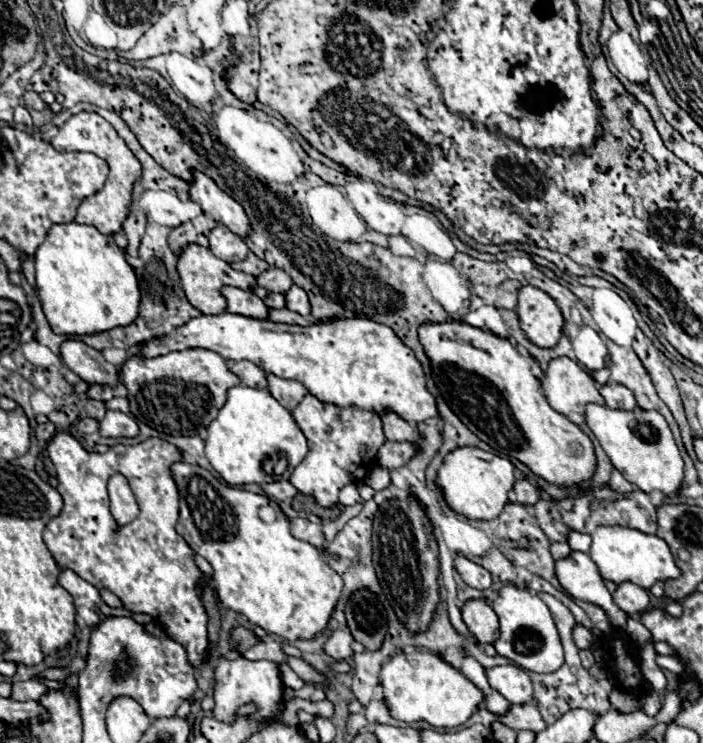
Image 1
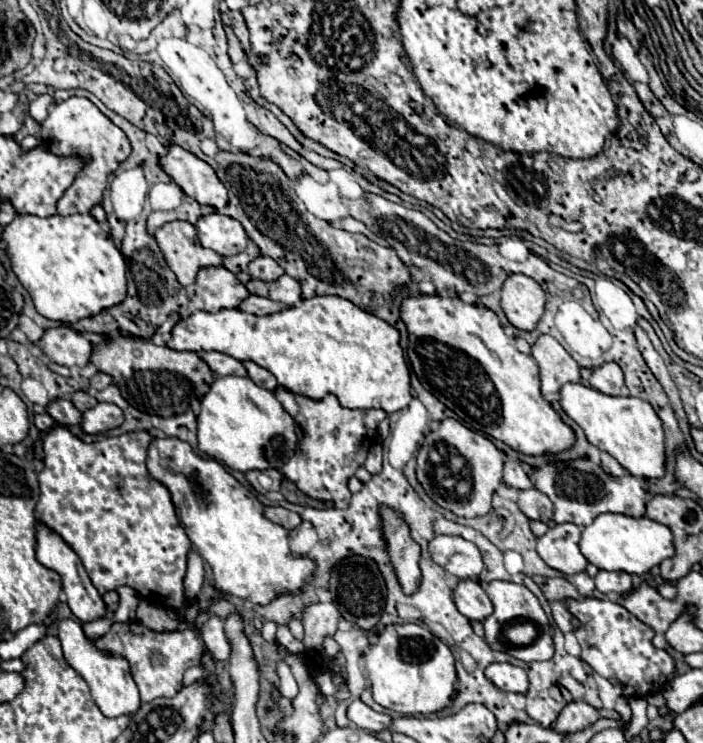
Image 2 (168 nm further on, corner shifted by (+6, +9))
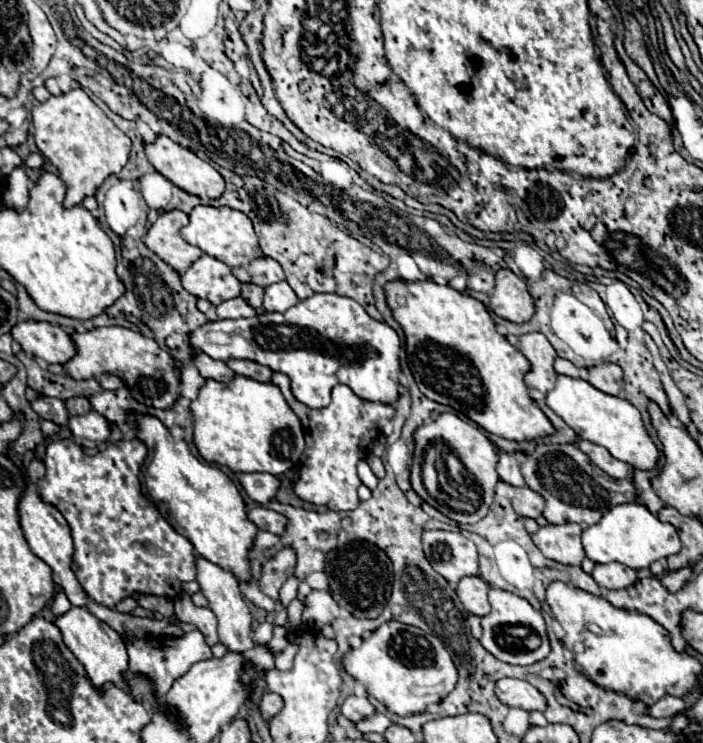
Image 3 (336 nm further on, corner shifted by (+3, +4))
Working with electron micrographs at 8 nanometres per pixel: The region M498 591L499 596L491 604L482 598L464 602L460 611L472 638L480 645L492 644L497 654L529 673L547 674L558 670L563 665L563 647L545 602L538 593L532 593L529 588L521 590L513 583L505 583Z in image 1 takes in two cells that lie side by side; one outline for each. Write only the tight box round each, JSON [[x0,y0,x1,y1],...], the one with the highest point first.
[[491,583,563,674],[460,599,499,644]]

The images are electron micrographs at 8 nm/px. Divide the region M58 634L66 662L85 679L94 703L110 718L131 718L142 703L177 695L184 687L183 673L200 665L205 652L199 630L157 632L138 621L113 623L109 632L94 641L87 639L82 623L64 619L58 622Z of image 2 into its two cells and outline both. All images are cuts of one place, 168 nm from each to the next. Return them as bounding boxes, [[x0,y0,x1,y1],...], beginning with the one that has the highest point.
[[58,619,142,718],[95,621,205,703]]

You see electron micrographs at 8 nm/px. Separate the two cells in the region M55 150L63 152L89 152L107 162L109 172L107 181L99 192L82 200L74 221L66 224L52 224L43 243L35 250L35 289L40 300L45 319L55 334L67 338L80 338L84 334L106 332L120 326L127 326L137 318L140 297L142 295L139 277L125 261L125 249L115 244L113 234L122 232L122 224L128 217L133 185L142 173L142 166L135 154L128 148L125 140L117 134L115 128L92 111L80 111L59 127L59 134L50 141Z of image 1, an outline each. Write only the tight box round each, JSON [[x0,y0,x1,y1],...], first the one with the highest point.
[[50,111,142,236],[35,224,142,338]]

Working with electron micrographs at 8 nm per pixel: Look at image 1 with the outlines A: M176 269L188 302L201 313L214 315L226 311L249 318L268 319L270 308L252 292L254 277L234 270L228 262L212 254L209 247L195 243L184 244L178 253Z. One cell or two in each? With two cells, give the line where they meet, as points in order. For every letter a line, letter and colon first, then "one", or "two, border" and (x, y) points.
A: two, border (251, 291), (232, 285), (224, 285), (219, 290), (220, 295), (225, 301), (226, 310)

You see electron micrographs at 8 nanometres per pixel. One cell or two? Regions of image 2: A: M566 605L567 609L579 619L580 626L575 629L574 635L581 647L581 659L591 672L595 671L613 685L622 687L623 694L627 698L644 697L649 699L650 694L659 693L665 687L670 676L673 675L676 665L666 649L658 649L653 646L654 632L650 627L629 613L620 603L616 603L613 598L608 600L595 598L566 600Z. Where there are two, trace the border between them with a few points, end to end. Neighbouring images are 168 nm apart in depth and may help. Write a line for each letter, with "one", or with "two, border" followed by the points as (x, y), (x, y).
A: one

